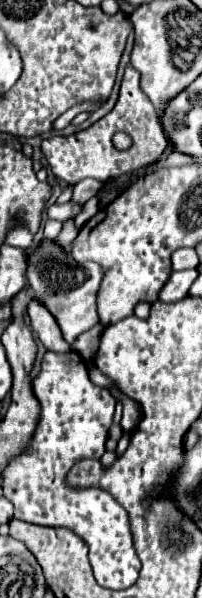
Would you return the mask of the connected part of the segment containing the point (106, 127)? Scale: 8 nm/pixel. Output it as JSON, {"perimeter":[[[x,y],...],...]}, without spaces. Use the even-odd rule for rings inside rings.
{"perimeter":[[[128,66],[126,72],[124,72],[124,80],[122,80],[122,86],[120,86],[120,98],[114,106],[112,112],[108,112],[102,120],[98,120],[94,126],[78,132],[78,134],[72,134],[72,136],[50,136],[42,142],[42,152],[50,164],[50,170],[70,182],[70,184],[76,184],[84,178],[96,178],[96,180],[102,180],[102,182],[108,182],[108,180],[114,180],[118,178],[120,174],[126,174],[126,172],[132,172],[140,166],[146,166],[146,164],[152,164],[156,162],[162,152],[166,150],[166,138],[162,134],[162,128],[160,128],[160,122],[158,122],[158,112],[156,108],[150,104],[150,98],[142,92],[140,88],[140,74]],[[114,132],[126,132],[132,136],[134,144],[130,150],[116,150],[114,144],[112,144],[112,134]]]}

